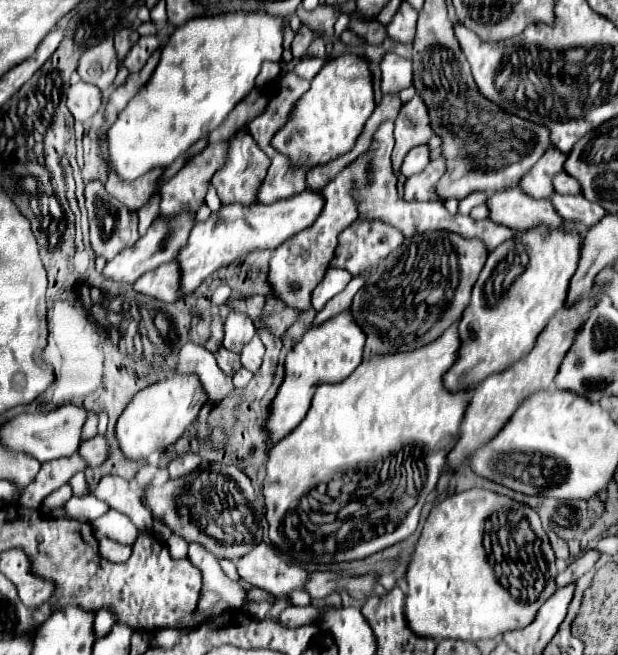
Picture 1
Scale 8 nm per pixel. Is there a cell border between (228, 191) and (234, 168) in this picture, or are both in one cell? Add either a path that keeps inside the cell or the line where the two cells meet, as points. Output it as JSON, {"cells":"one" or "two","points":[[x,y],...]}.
{"cells":"one","points":[[230,180]]}

